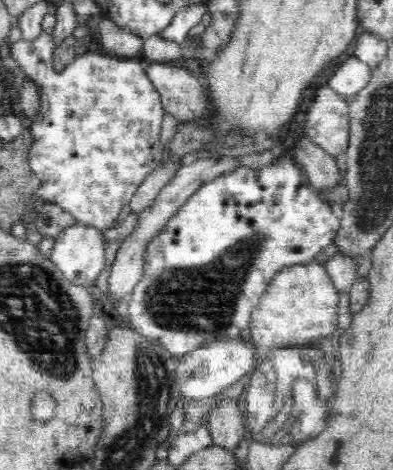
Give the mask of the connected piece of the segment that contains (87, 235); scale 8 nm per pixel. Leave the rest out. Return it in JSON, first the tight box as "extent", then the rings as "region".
{"extent":[49,222,105,288],"region":[[[76,222],[56,236],[55,244],[49,254],[49,260],[63,273],[63,277],[71,283],[93,288],[99,273],[105,265],[105,243],[101,230]]]}

